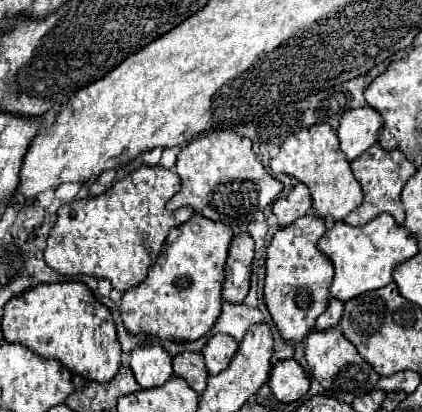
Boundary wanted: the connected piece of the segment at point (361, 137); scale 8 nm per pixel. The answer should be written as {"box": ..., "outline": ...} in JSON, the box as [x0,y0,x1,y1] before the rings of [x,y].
{"box":[337,105,383,161],"outline":[[[369,105],[353,109],[341,117],[337,135],[341,141],[341,151],[349,161],[355,161],[365,149],[379,141],[383,127],[383,117]]]}

